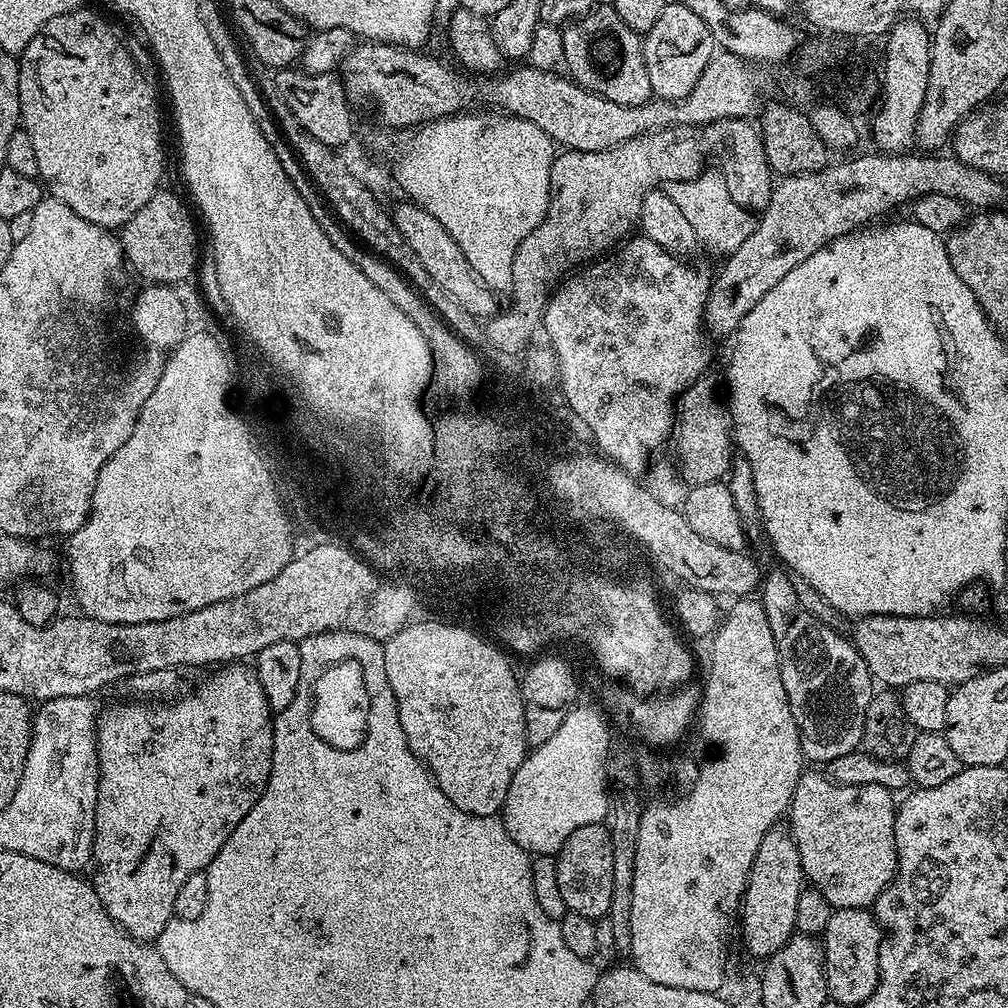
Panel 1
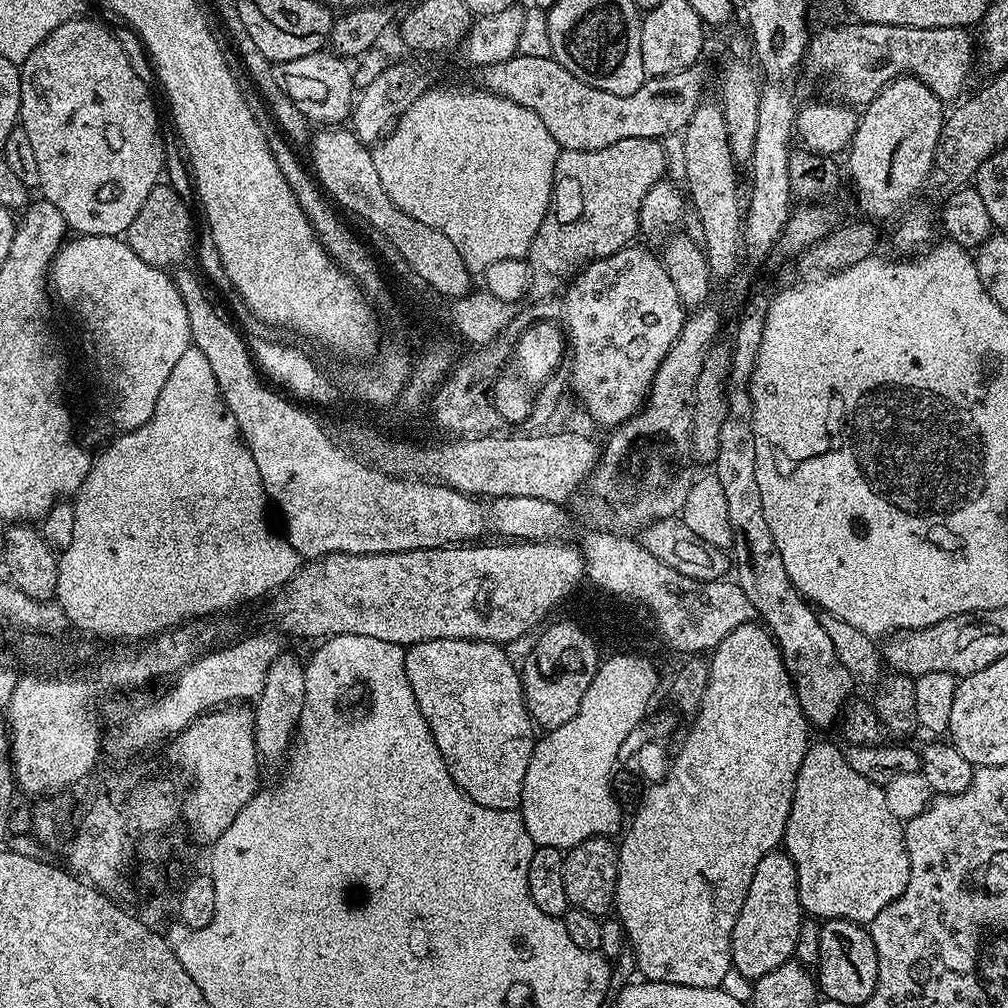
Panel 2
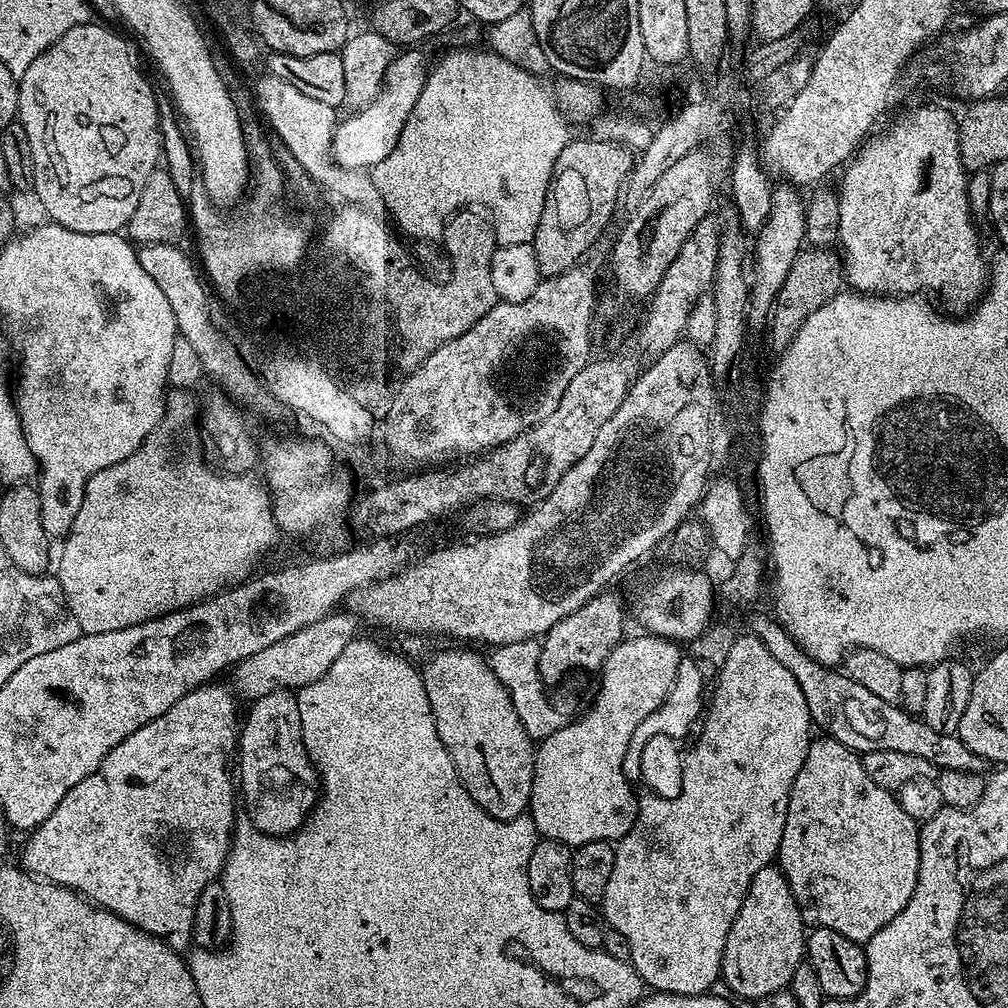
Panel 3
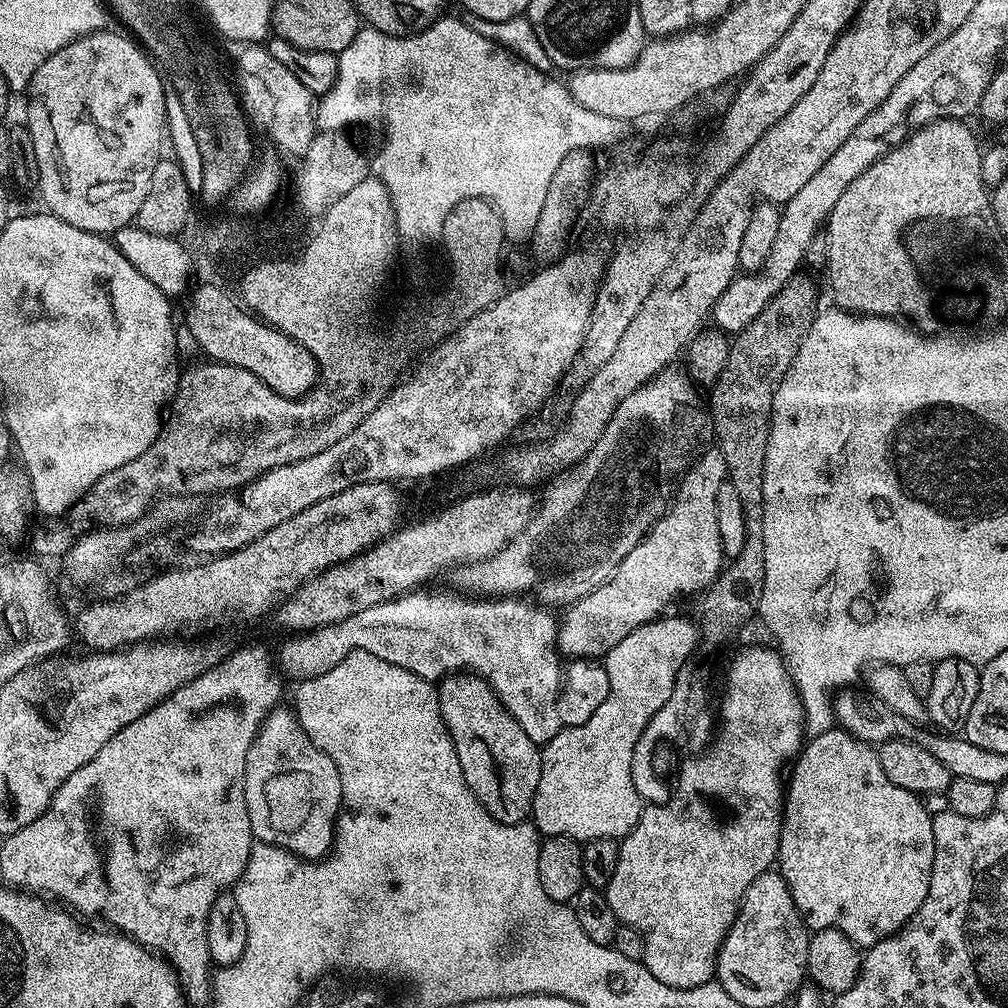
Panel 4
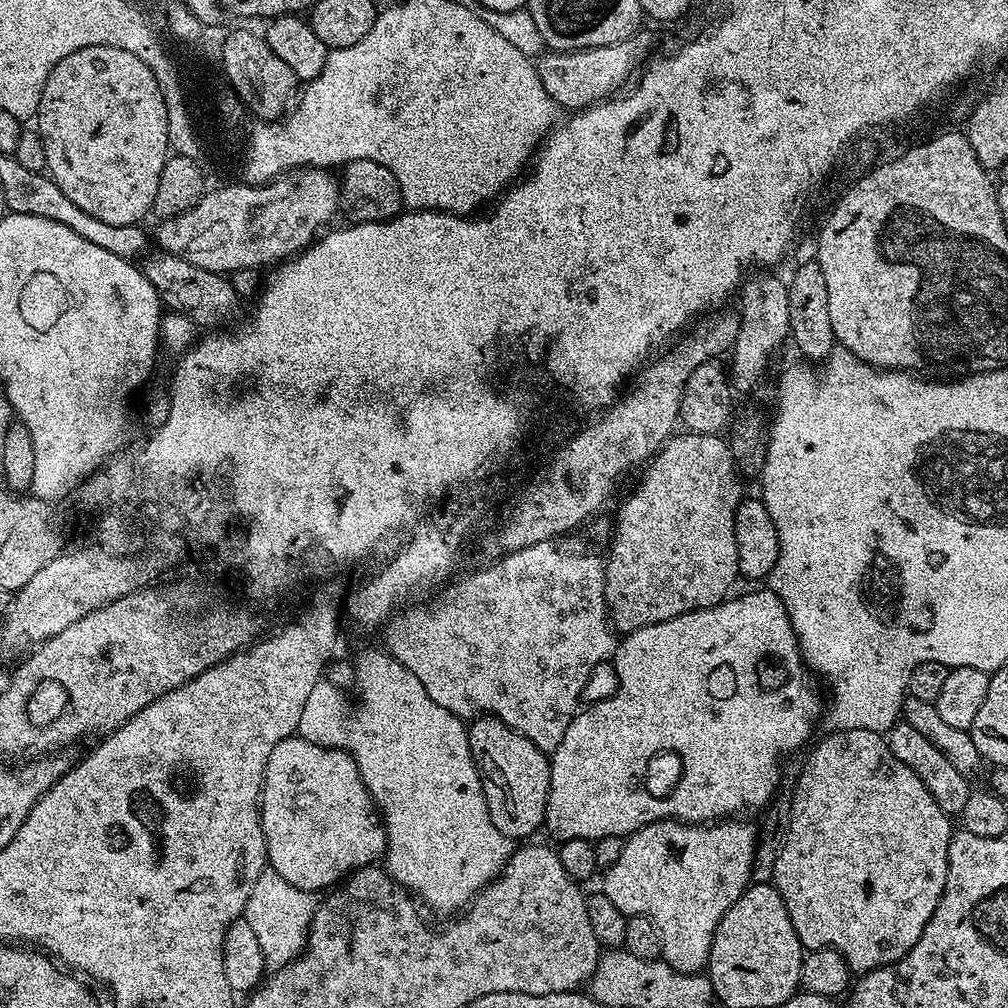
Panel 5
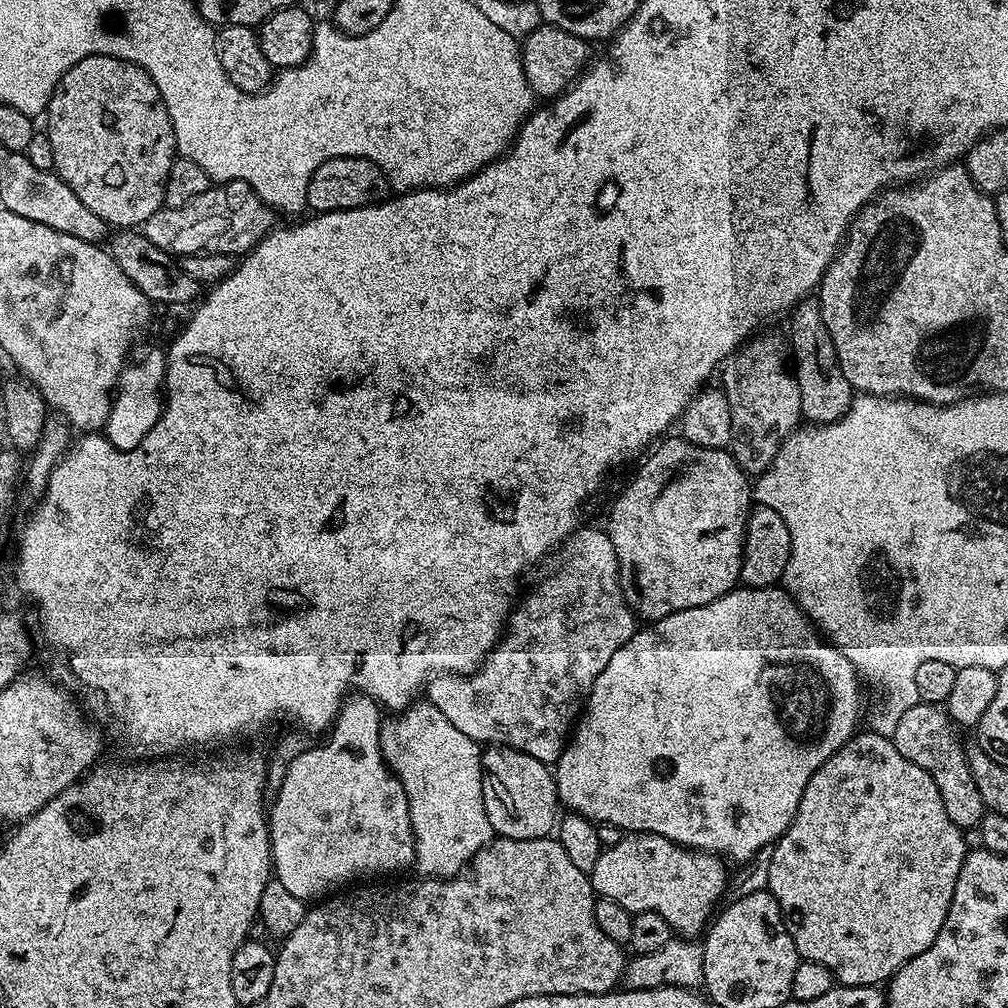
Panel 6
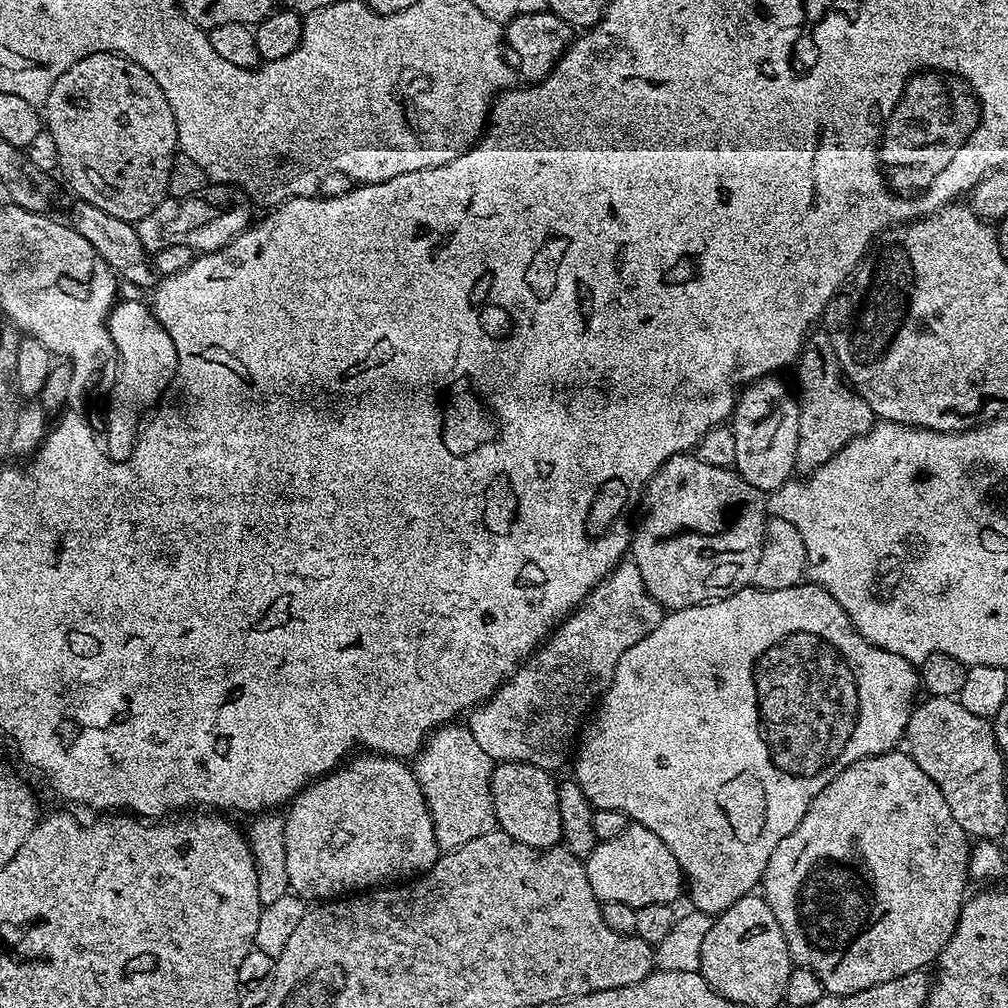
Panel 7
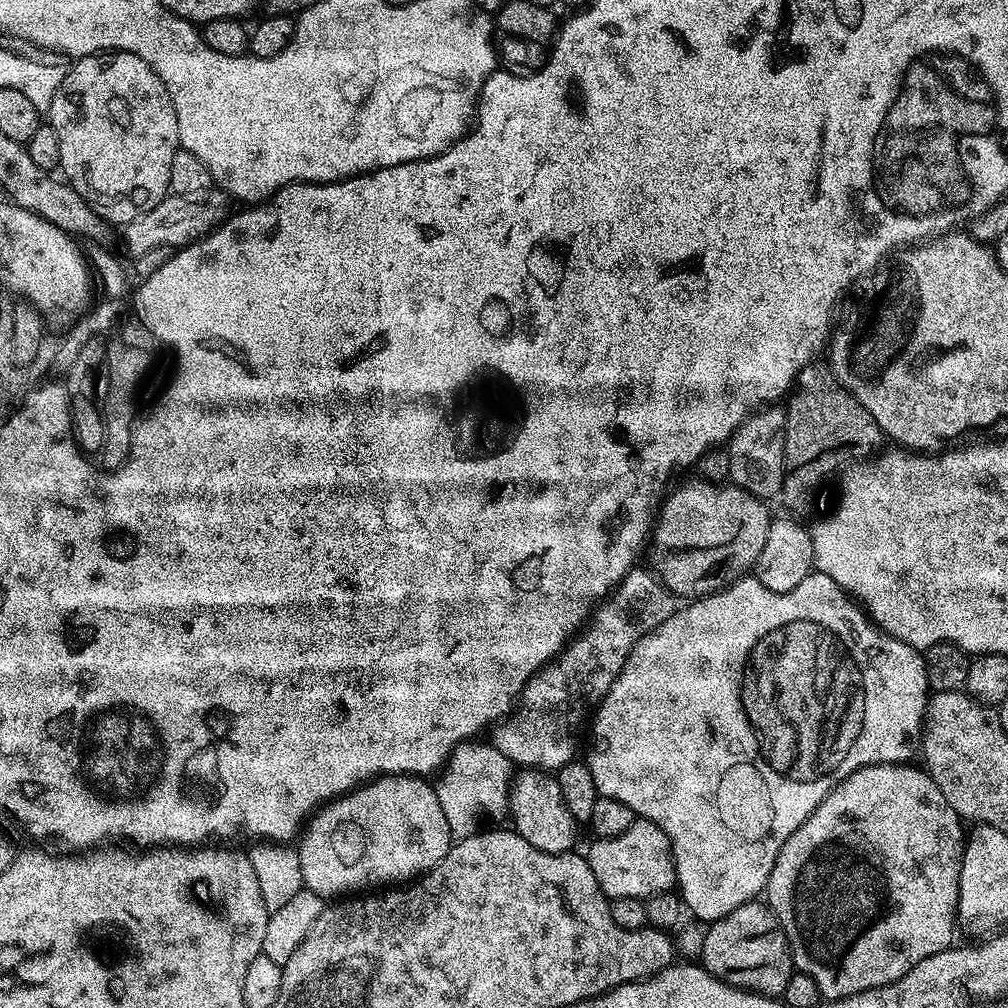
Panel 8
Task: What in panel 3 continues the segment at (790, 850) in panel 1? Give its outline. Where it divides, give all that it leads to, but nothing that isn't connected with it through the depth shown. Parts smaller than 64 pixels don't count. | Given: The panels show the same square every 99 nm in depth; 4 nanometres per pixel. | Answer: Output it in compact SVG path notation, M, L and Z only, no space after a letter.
M769 866L758 870L748 887L746 898L738 910L738 918L734 918L734 926L726 938L724 957L720 974L723 983L728 985L729 993L737 992L745 996L749 1002L761 1000L775 992L783 992L794 978L794 970L806 956L806 925L800 917L800 907L786 882L784 873L779 867Z

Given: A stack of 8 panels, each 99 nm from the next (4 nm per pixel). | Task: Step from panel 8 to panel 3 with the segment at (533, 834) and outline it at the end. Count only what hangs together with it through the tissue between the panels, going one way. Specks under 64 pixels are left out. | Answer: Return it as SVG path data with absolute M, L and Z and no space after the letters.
M448 648L445 652L436 652L429 658L428 665L423 665L422 675L424 685L426 686L426 698L430 698L430 702L432 703L432 713L434 714L434 722L438 730L438 738L442 738L442 742L454 762L456 772L460 775L460 780L466 786L466 790L474 798L474 802L478 802L478 806L482 806L482 810L486 810L491 816L499 820L513 820L514 818L525 815L529 811L528 803L530 802L530 794L534 786L534 762L536 761L537 745L534 743L530 733L526 730L526 726L522 722L522 718L518 714L518 710L514 706L510 694L506 690L506 686L502 686L502 682L498 678L498 674L492 669L491 663L485 657L483 660L476 652L467 652L464 648Z

